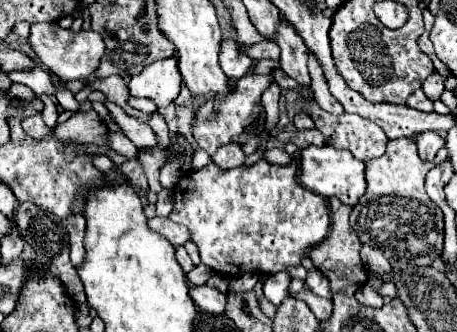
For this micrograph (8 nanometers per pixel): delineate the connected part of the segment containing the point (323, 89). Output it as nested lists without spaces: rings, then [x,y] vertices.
[[[309,52],[309,72],[311,72],[311,80],[313,80],[313,84],[311,84],[313,94],[315,94],[315,100],[321,104],[321,108],[331,112],[331,114],[341,114],[343,106],[329,92],[329,84],[327,84],[327,78],[323,74],[323,66],[321,66],[321,62],[317,60],[317,56],[313,52]]]

